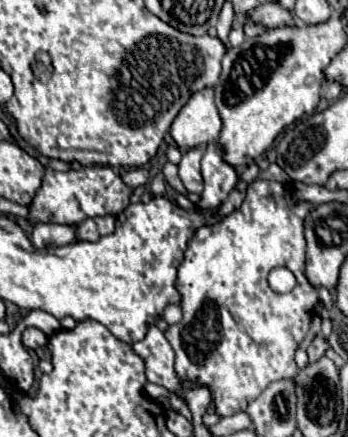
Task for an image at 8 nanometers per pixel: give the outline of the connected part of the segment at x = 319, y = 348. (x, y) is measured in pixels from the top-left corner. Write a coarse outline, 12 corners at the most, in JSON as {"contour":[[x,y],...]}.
{"contour":[[322,336],[310,344],[308,358],[310,364],[324,356],[328,342]]}

